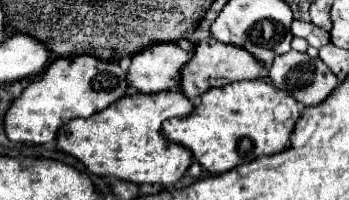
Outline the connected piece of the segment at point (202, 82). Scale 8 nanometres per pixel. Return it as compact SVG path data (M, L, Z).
M207 38L195 46L195 56L191 64L187 64L187 70L183 70L181 90L193 104L197 104L201 94L205 94L211 88L221 88L227 86L229 82L239 82L239 80L259 80L263 72L265 66L259 60L255 60L255 56L251 56L247 50L235 48L233 44L223 44L215 38Z

